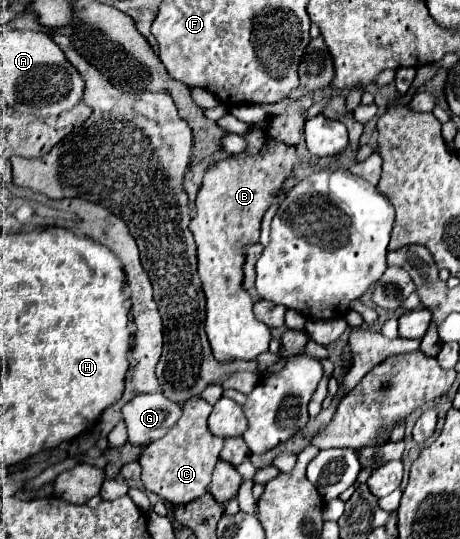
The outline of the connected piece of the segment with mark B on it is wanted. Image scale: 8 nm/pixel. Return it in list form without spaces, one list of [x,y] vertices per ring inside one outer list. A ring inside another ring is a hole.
[[[296,104],[280,116],[270,116],[266,124],[252,126],[246,152],[212,164],[200,186],[190,230],[198,244],[198,276],[206,294],[206,334],[218,362],[256,360],[268,352],[270,328],[254,318],[252,298],[242,288],[242,248],[258,240],[264,212],[284,198],[282,182],[298,166],[294,148],[302,128],[304,116]]]

